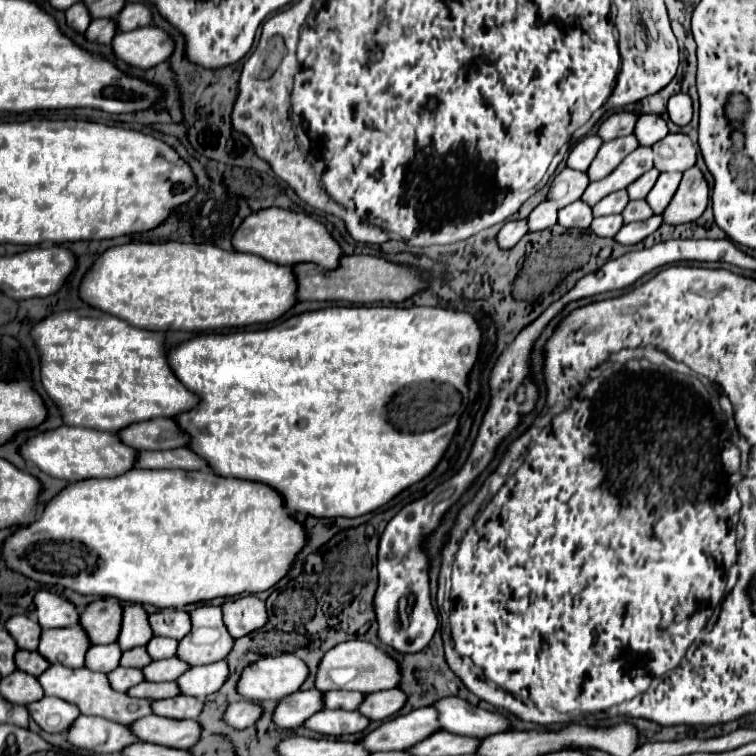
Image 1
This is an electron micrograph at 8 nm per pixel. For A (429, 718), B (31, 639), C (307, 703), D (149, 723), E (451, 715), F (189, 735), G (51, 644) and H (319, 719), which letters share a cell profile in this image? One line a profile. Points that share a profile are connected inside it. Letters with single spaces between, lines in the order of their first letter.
A
B
C
D F
E
G
H

